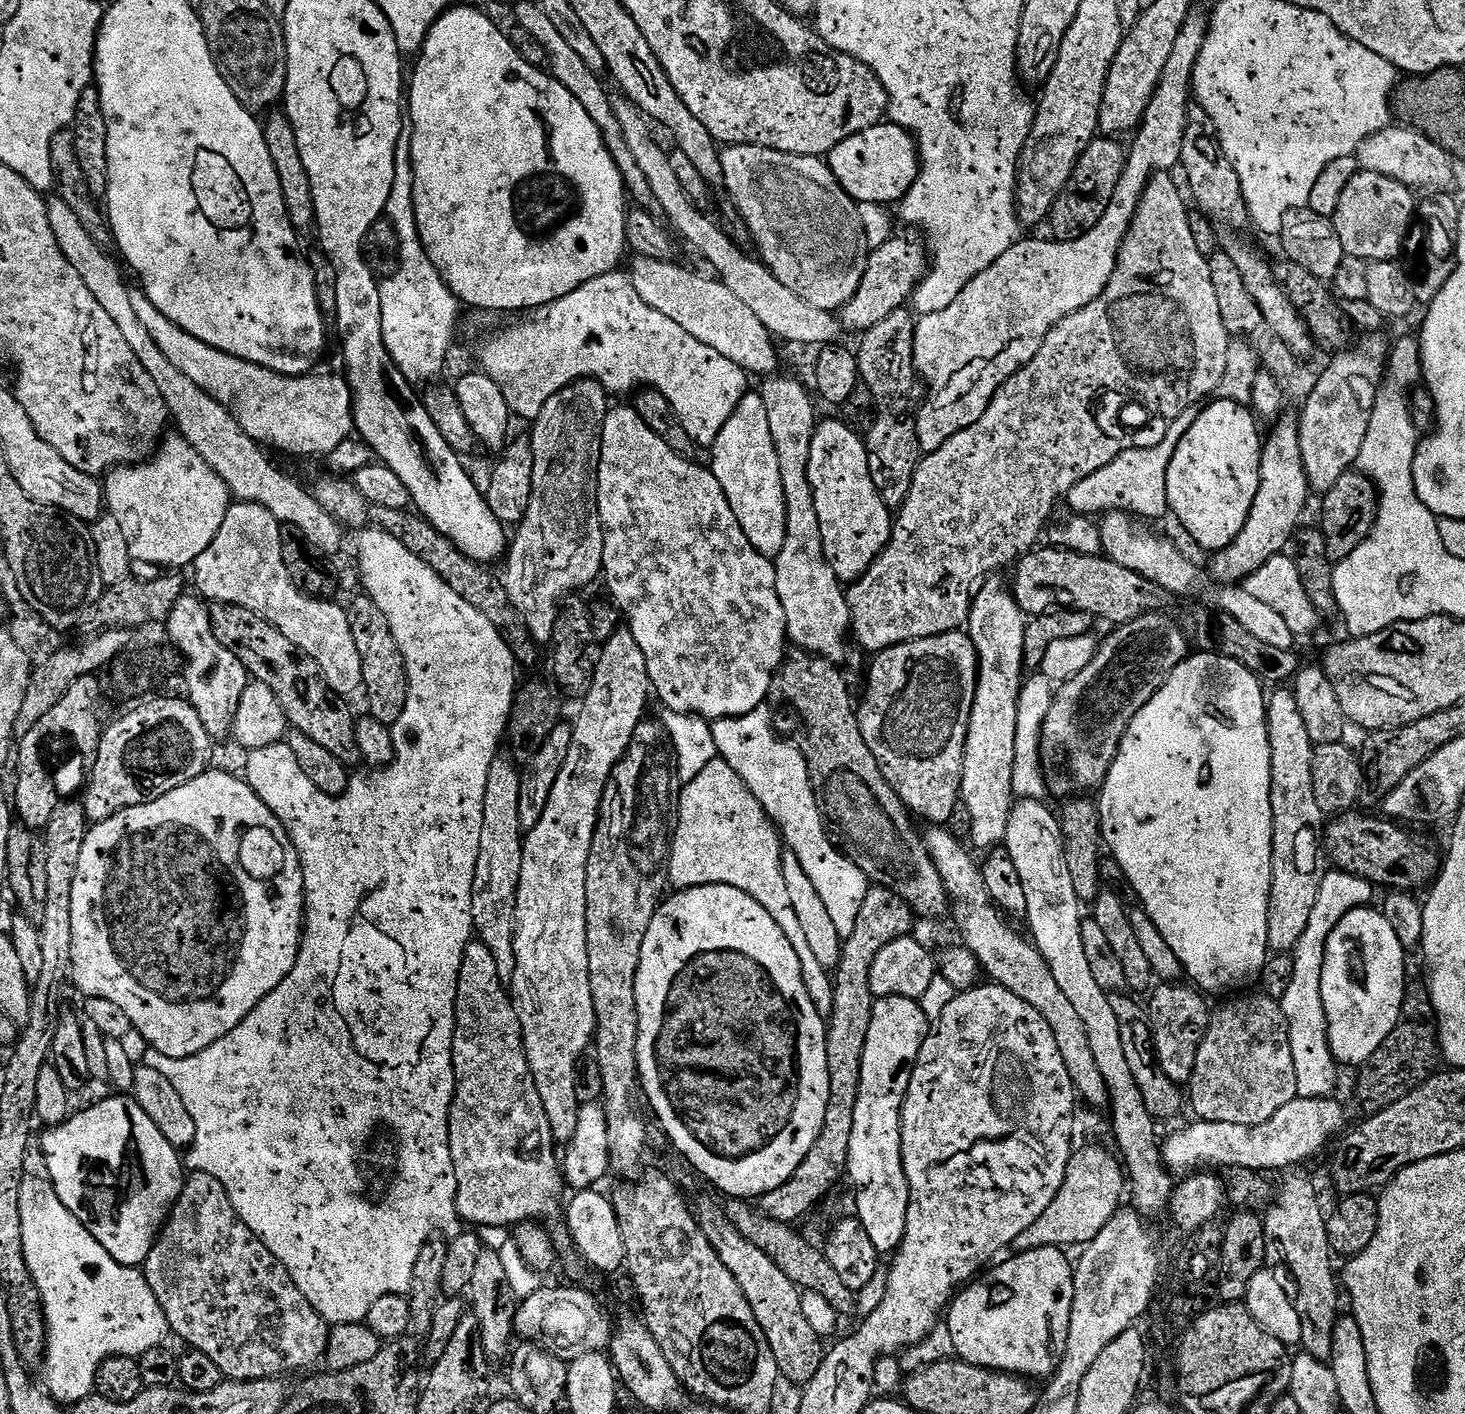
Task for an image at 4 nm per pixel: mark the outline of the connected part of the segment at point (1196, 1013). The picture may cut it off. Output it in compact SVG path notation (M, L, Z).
M1184 982L1157 983L1148 998L1146 1007L1148 1017L1154 1022L1156 1057L1162 1066L1162 1074L1178 1085L1187 1085L1194 1074L1194 1062L1198 1062L1198 1046L1202 1046L1202 1038L1208 1029L1210 1011L1204 1001L1207 999Z

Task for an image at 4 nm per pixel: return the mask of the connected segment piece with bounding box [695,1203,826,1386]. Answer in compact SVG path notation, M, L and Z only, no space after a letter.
M719 1203L697 1207L695 1214L718 1258L722 1258L722 1266L726 1266L726 1270L734 1274L738 1286L742 1286L742 1294L746 1294L746 1302L750 1302L754 1318L758 1318L758 1326L762 1326L762 1334L766 1334L770 1350L774 1350L774 1362L778 1362L781 1377L797 1386L811 1382L824 1361L826 1344L814 1326L810 1326L806 1314L802 1314L801 1289L790 1282L790 1278L786 1278L786 1274L782 1274L782 1270L778 1270L774 1261L762 1250L758 1250L754 1242L738 1234L734 1222L730 1222Z

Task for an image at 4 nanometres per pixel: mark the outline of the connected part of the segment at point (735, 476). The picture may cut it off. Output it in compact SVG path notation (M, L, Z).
M759 391L744 393L742 402L730 414L730 422L722 426L718 438L711 444L710 452L712 473L718 478L746 538L750 538L750 546L758 554L774 558L786 542L786 494L782 494L778 450L774 450L774 438L770 438L770 422Z

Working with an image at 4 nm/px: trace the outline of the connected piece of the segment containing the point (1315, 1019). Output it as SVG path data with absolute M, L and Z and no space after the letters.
M1339 870L1325 871L1322 878L1322 886L1318 890L1318 902L1314 902L1314 910L1310 913L1310 924L1306 926L1306 934L1302 934L1302 938L1298 938L1298 946L1291 953L1294 974L1290 986L1287 987L1286 996L1280 1001L1280 1008L1286 1014L1286 1022L1288 1023L1290 1050L1294 1054L1296 1095L1299 1098L1318 1098L1323 1100L1335 1093L1332 1091L1336 1088L1338 1065L1330 1050L1326 1010L1322 1006L1322 966L1326 958L1326 942L1330 938L1334 926L1338 926L1338 922L1342 922L1342 918L1346 918L1346 914L1350 910L1363 908L1373 903L1372 892L1374 892L1374 885L1368 880L1358 878L1349 872L1341 872Z

